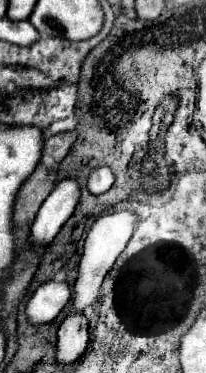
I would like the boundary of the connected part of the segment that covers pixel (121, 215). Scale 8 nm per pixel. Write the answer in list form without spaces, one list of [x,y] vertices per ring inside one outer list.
[[[112,212],[112,214],[104,214],[100,216],[84,242],[84,252],[82,252],[82,260],[80,260],[80,272],[78,272],[78,280],[74,284],[74,310],[78,314],[86,314],[88,308],[92,308],[98,300],[98,292],[102,286],[102,280],[108,272],[108,268],[112,268],[112,264],[116,262],[116,258],[120,256],[120,252],[124,250],[124,246],[128,244],[134,224],[136,224],[136,216],[132,212]]]

